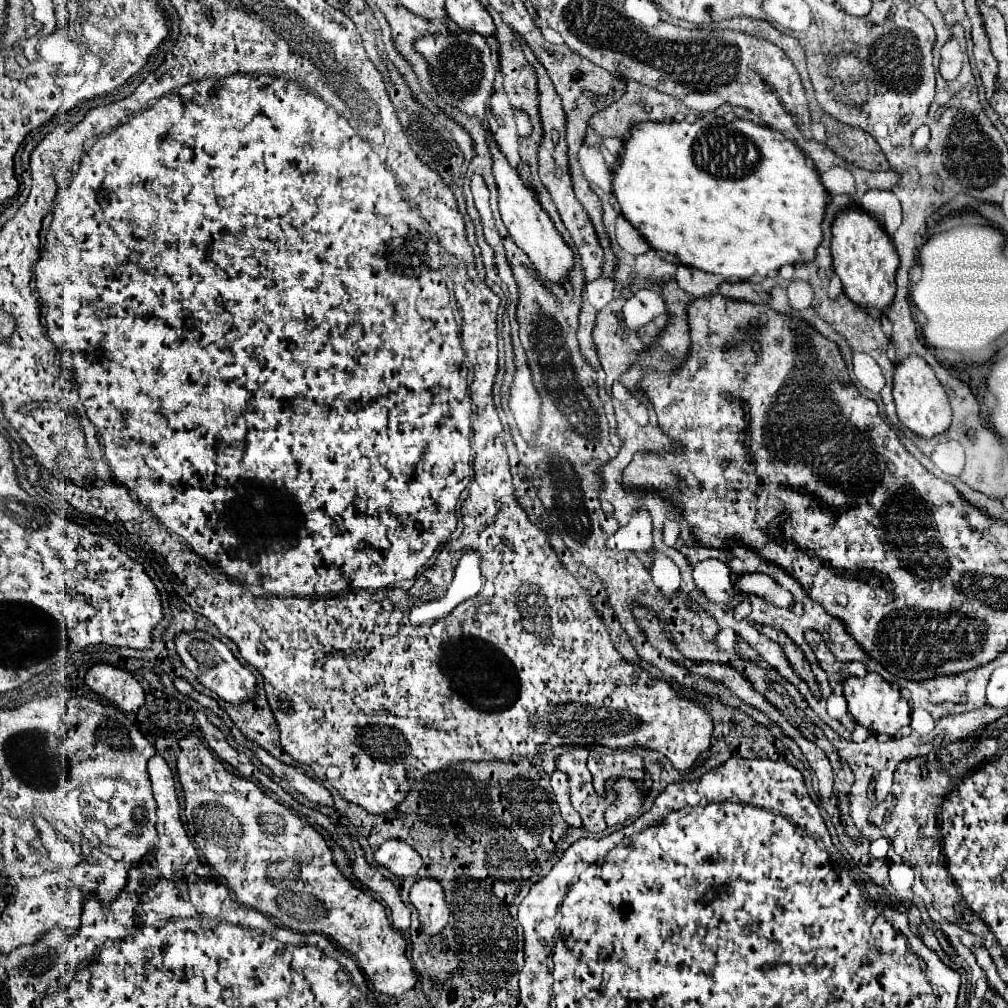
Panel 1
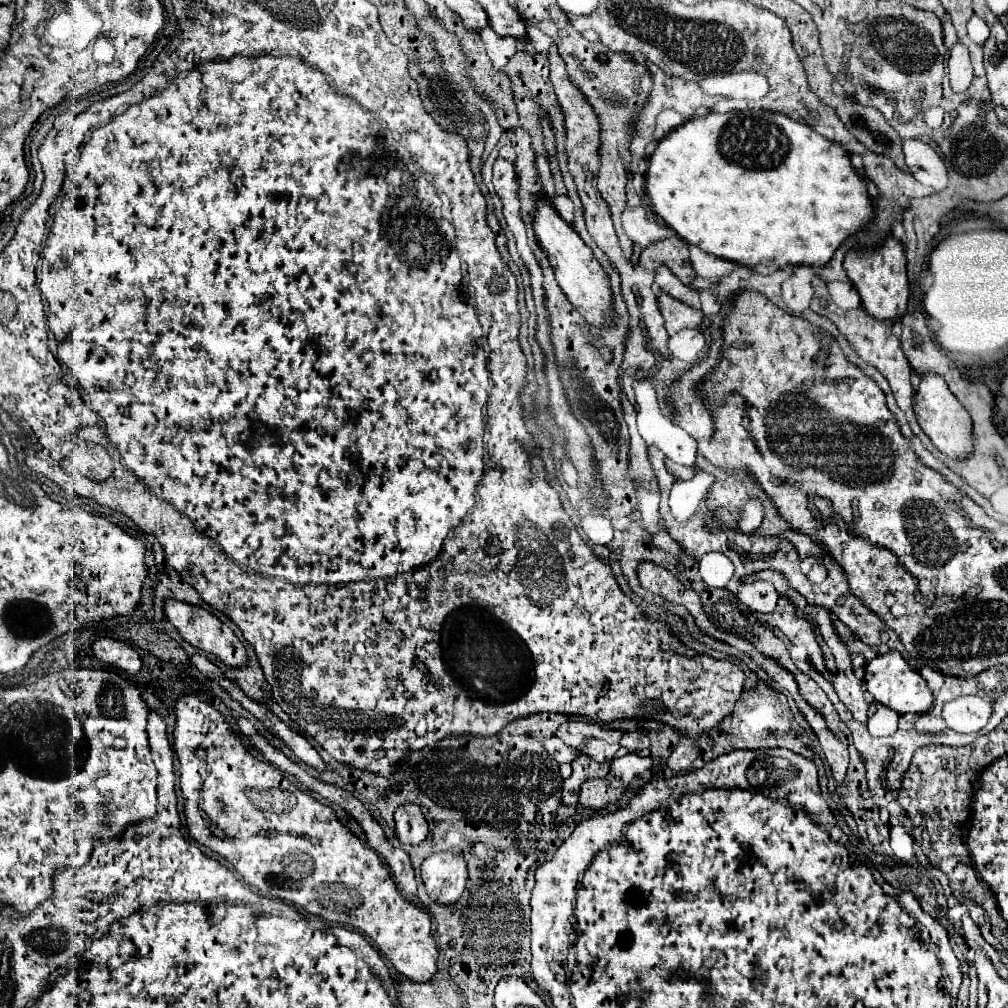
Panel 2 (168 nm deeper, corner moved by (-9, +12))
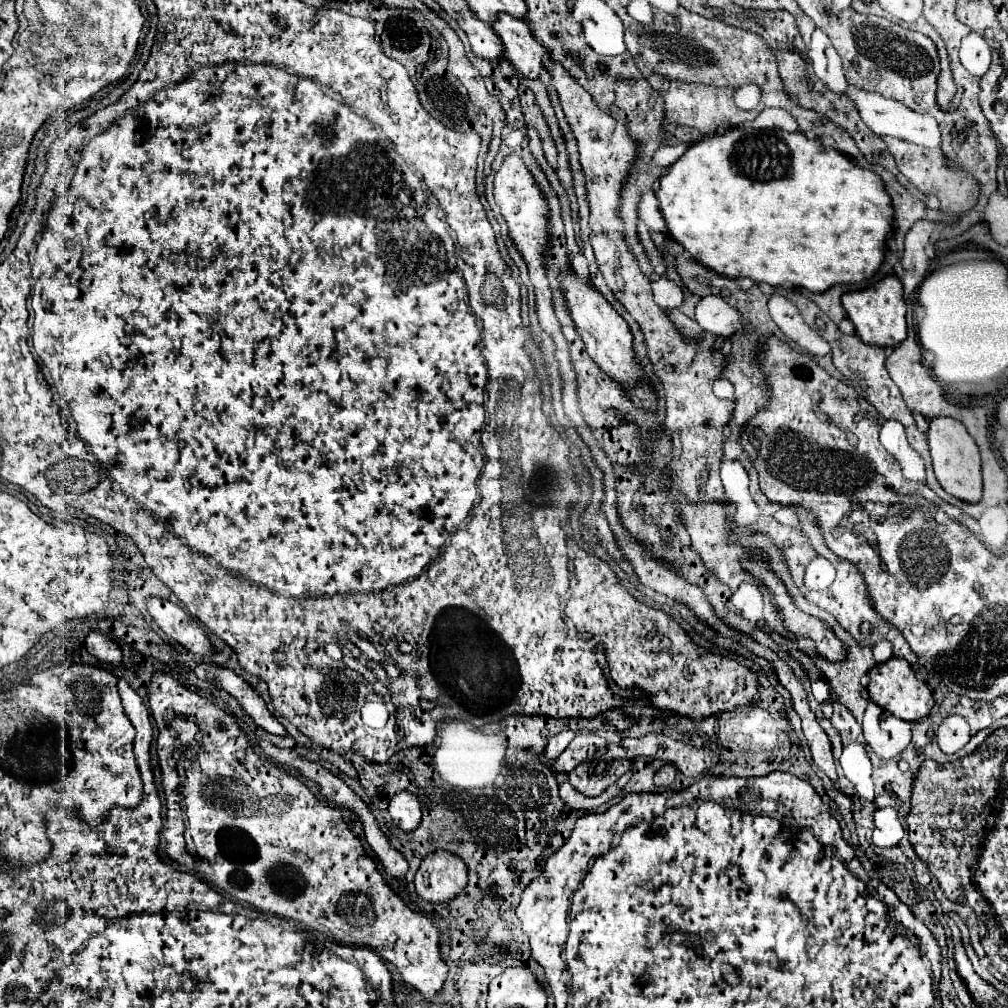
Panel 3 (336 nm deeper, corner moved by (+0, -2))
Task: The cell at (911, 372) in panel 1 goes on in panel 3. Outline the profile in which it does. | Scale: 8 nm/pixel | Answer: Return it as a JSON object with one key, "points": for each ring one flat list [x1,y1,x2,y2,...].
{"points":[[937,417,929,421,929,449,933,457,933,467,941,487,959,501,979,503,983,497,983,477,981,477,981,455,977,443,965,431,963,423,949,417]]}

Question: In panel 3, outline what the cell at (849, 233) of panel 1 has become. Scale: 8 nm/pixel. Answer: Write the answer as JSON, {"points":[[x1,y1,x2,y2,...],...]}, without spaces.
{"points":[[887,275,873,287,851,291,843,295,843,307,847,311,847,317,853,321,857,335,867,345,877,347,897,347,897,343,905,341,907,337,907,325,905,325,905,301,903,301,903,285,895,275]]}

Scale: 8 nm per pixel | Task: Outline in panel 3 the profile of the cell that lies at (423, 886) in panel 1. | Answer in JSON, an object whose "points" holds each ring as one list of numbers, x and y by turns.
{"points":[[445,849,429,853,415,873,415,889,425,901,441,903,453,899,467,885,465,861]]}

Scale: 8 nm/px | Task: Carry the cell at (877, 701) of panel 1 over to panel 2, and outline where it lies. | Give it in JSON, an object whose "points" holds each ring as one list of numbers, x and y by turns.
{"points":[[888,651,884,655,874,657,866,665,864,683,866,683,866,691,874,697,876,703,894,709,900,715,904,715,904,713,926,713,934,701,932,691,928,689,926,681,902,659,902,655,898,651]]}

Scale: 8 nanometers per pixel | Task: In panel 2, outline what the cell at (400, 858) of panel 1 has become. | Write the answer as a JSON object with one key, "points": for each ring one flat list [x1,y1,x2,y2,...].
{"points":[[406,803,396,809,394,813,396,821,396,839,402,845,420,845,426,841,428,835,428,823,422,817,422,811,414,803]]}

